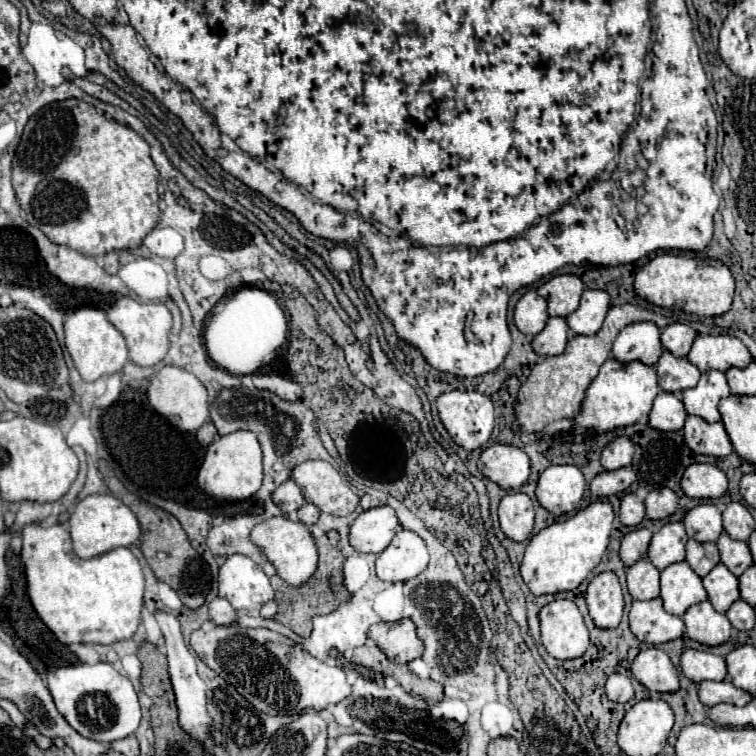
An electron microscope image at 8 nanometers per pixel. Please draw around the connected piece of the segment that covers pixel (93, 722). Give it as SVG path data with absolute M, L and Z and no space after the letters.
M100 662L94 666L88 664L62 666L50 670L46 674L46 682L58 712L84 738L110 744L136 732L140 724L140 704L136 690L128 678L124 678L118 670L112 668L112 664Z

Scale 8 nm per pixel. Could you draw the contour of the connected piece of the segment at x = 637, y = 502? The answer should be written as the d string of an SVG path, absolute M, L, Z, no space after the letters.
M626 494L622 498L618 518L624 526L638 526L644 520L644 502L636 494Z

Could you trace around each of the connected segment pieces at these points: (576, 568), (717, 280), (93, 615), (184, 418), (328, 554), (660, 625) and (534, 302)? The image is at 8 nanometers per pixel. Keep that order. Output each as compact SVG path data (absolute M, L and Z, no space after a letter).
M594 502L586 510L580 510L566 522L554 522L542 528L526 546L520 574L524 584L532 594L558 594L576 590L580 582L590 574L590 570L600 562L606 552L614 512L612 506L604 502Z
M660 254L638 270L634 280L634 292L660 308L682 310L696 316L720 316L732 306L734 278L722 262Z
M28 524L22 542L20 558L26 570L30 602L62 644L116 644L134 636L144 606L144 574L130 548L82 560L74 556L70 534L60 524L50 528Z
M164 366L152 380L148 386L148 402L150 406L164 416L172 426L176 426L182 432L196 432L202 424L208 422L208 392L204 388L204 384L190 372L176 368L176 366Z
M330 530L328 534L324 534L322 538L316 540L316 548L320 552L320 560L318 560L318 570L314 572L314 576L298 588L286 586L282 582L280 576L272 576L272 588L276 592L274 600L278 604L278 612L274 616L276 622L288 626L292 632L296 632L302 638L308 638L312 632L312 618L318 614L328 614L332 610L336 610L342 602L346 602L350 598L350 594L346 592L344 584L342 584L342 564L344 564L344 556L338 550L338 532Z
M634 600L630 608L630 630L646 644L664 644L684 634L684 622L662 608L662 600Z
M528 290L514 306L516 328L528 338L534 338L546 326L546 320L546 300L542 300L534 290Z

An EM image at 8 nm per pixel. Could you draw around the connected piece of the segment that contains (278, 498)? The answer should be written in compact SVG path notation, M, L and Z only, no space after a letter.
M286 480L284 484L280 484L274 492L272 492L272 500L274 504L282 510L282 512L294 512L298 510L304 500L302 500L302 492L298 492L298 486L292 480Z

